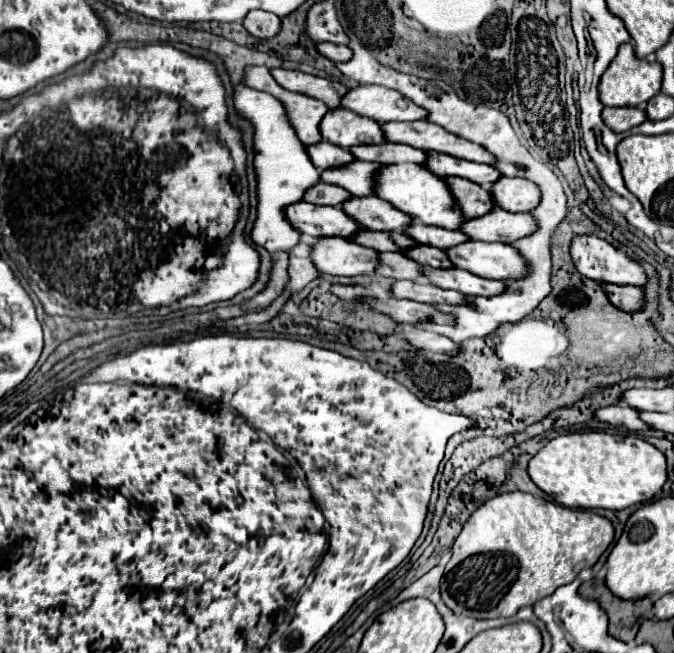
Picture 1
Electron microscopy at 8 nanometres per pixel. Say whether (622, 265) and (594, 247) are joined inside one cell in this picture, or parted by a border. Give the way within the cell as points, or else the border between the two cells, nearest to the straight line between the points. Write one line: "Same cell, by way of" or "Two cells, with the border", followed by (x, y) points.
Same cell, by way of (603, 253)

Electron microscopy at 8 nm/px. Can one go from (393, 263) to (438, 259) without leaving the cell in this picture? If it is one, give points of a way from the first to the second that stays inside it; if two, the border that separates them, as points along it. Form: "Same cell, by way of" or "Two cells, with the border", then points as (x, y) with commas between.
Two cells, with the border (401, 253), (403, 255), (406, 255), (408, 258), (414, 259), (414, 262), (417, 262), (421, 267), (424, 268)

